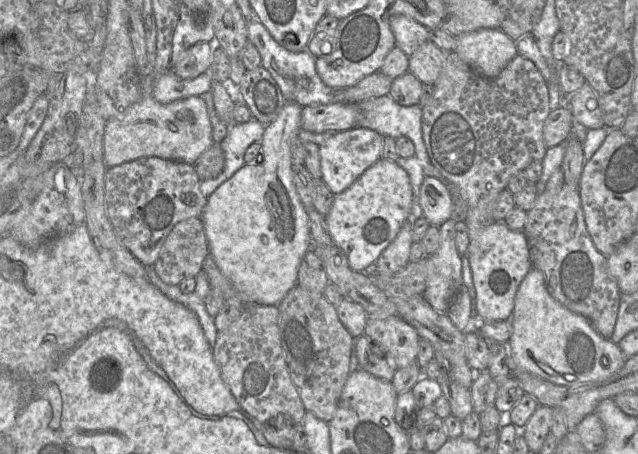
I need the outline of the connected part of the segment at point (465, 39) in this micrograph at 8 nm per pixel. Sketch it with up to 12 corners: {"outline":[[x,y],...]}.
{"outline":[[501,28],[460,35],[454,52],[495,78],[517,56]]}

